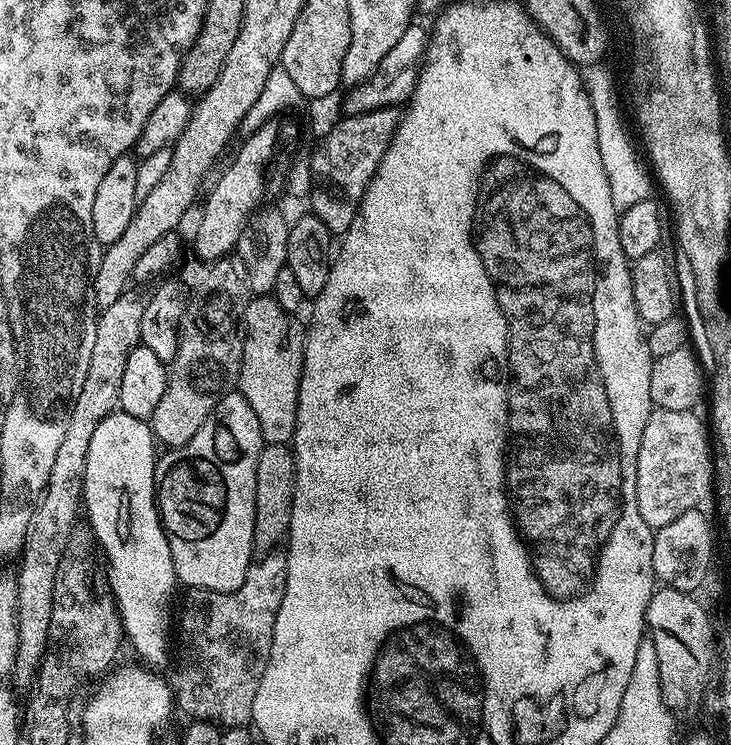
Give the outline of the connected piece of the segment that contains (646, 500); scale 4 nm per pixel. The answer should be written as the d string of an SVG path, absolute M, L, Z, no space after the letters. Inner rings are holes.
M656 408L646 422L646 430L642 430L642 442L638 446L638 466L636 467L638 511L642 513L646 526L654 530L674 522L674 518L686 514L686 510L700 508L703 500L713 491L714 448L710 443L710 432L705 421L703 424L696 415L695 411Z

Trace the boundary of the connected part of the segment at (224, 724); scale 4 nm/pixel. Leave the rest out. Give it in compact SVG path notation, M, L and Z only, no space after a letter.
M279 551L272 552L268 556L261 556L248 568L246 578L242 586L233 592L211 592L205 588L193 588L187 593L184 600L184 609L178 612L178 628L180 624L180 640L184 643L184 653L180 656L180 685L175 685L174 700L182 711L192 720L206 720L221 729L243 728L252 724L252 711L254 710L254 694L258 694L258 682L262 682L262 674L266 674L266 666L270 662L270 646L274 638L274 622L278 618L278 606L282 606L282 594L286 594L286 578L288 577L287 555Z

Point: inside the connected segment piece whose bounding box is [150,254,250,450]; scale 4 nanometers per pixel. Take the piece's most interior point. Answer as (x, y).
(206, 366)

